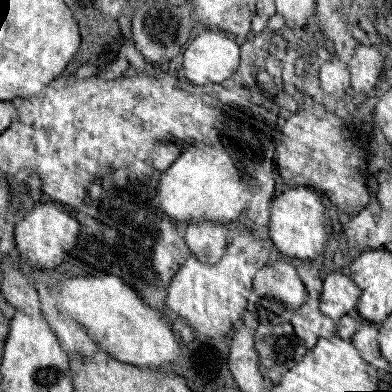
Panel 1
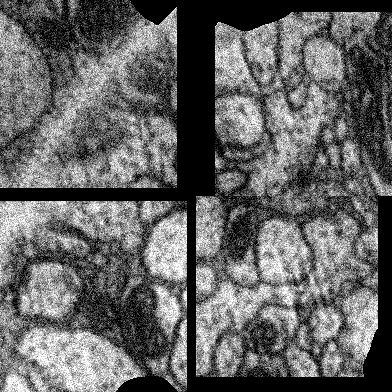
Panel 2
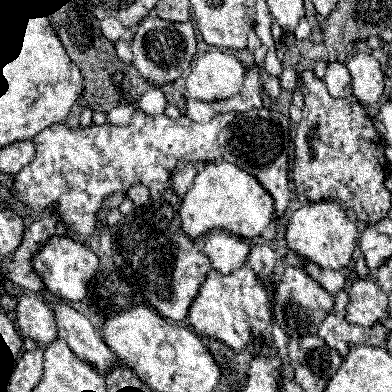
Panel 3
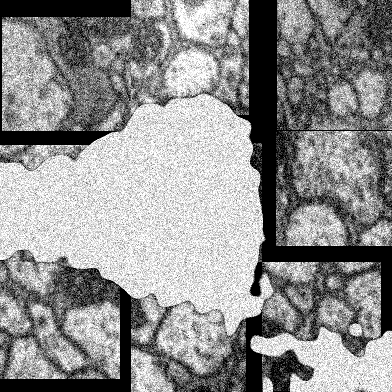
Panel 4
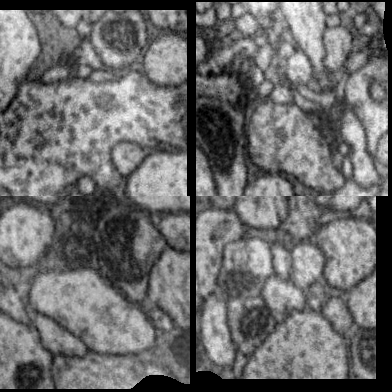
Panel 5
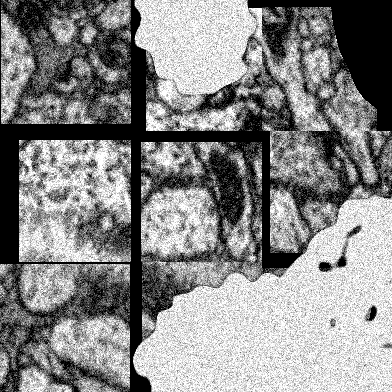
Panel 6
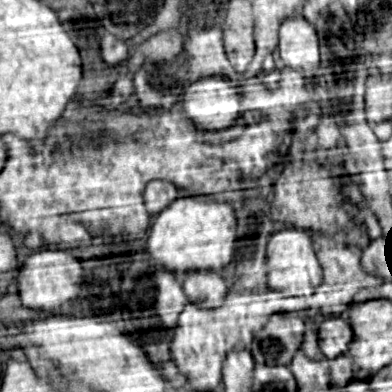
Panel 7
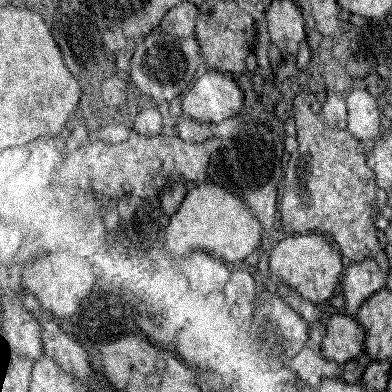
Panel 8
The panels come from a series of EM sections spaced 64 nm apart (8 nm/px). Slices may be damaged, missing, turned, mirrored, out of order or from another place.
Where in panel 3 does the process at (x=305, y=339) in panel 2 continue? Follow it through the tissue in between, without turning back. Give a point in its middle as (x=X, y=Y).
(x=332, y=282)

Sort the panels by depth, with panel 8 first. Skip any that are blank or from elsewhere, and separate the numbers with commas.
8, 3, 4, 1, 5, 6, 7, 2

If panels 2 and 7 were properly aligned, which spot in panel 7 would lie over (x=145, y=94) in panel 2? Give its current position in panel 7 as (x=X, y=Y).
(x=159, y=100)

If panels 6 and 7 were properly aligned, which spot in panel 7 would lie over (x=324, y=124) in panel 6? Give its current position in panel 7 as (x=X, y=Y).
(x=378, y=162)

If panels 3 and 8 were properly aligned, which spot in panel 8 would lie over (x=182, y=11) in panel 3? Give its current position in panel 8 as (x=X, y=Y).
(x=184, y=32)

